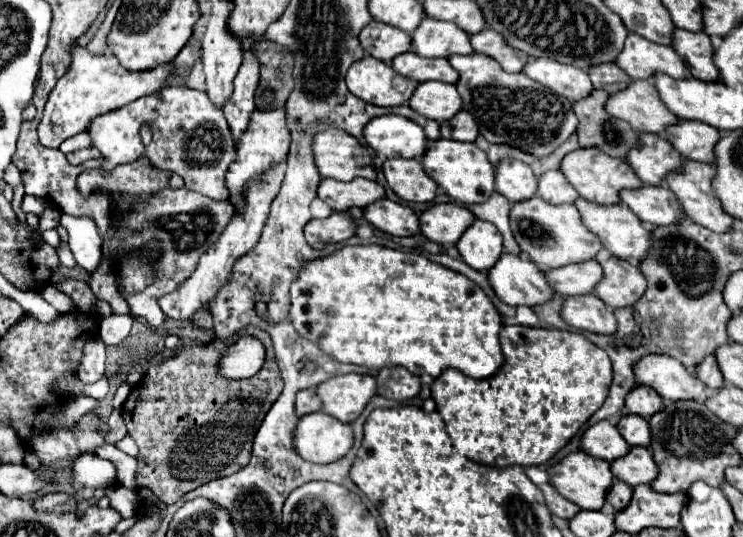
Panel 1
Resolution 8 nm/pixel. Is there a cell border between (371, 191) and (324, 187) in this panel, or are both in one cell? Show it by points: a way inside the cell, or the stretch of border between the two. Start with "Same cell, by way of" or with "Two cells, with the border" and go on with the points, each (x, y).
Same cell, by way of (363, 196), (336, 187)

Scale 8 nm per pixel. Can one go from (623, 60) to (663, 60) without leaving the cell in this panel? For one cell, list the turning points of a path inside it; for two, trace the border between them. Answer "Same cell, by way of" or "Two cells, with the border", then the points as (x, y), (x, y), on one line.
Same cell, by way of (634, 53)

